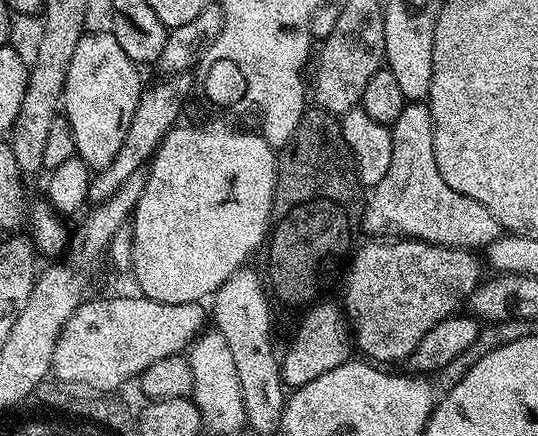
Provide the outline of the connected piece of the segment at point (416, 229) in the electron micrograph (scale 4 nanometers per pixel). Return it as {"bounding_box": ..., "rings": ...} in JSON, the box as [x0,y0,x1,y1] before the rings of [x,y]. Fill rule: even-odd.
{"bounding_box":[364,101,501,251],"rings":[[[413,101],[405,104],[402,115],[392,122],[392,142],[394,152],[390,154],[390,171],[382,175],[382,183],[371,186],[370,196],[364,206],[365,230],[376,233],[372,235],[387,235],[392,239],[415,239],[429,241],[432,245],[445,245],[451,249],[466,249],[469,251],[483,250],[490,242],[501,236],[500,224],[474,199],[454,191],[446,179],[442,179],[442,171],[438,171],[438,163],[434,159],[434,123],[432,112],[424,101]]]}

